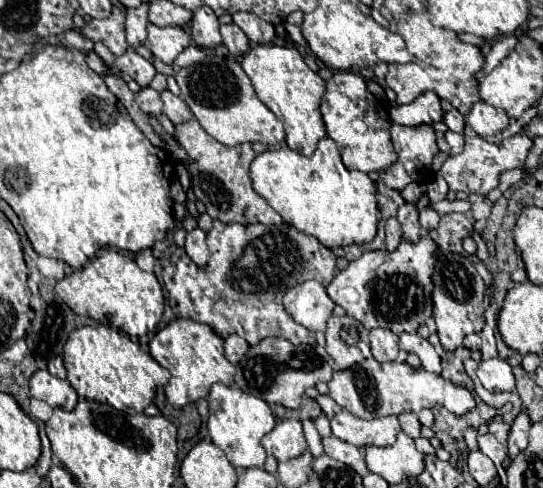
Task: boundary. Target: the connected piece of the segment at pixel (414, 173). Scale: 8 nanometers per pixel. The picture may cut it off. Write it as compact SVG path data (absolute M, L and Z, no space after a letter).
M391 125L391 141L397 151L397 161L383 171L383 181L389 189L401 191L407 183L431 175L431 161L439 153L435 131L431 125L405 127Z

